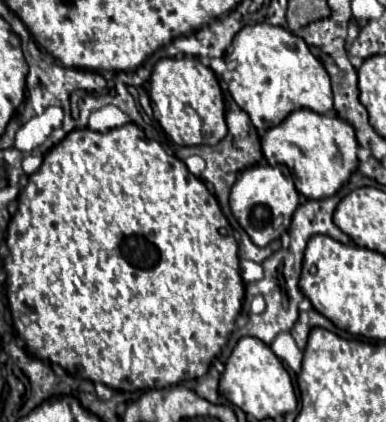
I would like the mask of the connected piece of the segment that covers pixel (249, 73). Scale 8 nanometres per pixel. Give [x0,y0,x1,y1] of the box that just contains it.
[222,23,332,133]

